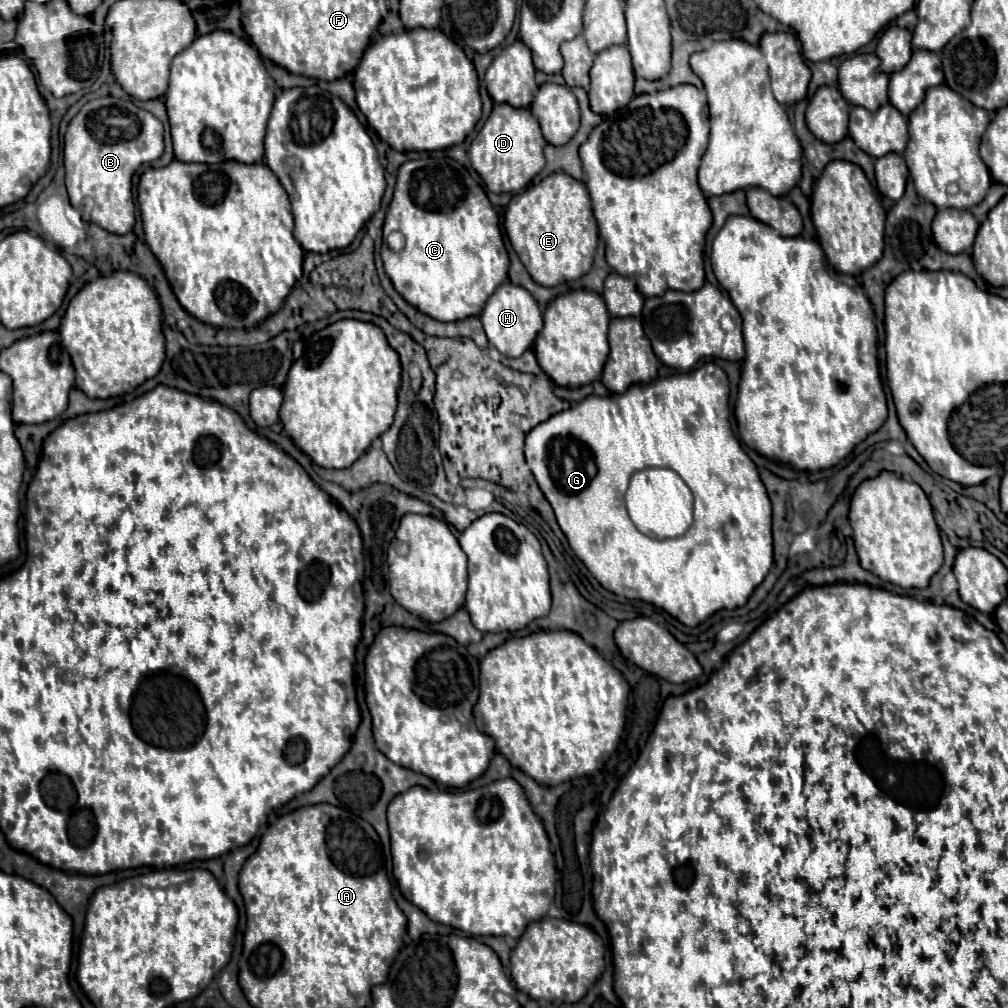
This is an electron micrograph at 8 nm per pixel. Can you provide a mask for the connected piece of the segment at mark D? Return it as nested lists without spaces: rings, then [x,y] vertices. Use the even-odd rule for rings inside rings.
[[[502,103],[494,105],[488,121],[472,141],[468,157],[492,193],[516,193],[526,189],[528,183],[542,171],[546,163],[544,145],[546,143],[536,117],[528,109],[514,109]]]

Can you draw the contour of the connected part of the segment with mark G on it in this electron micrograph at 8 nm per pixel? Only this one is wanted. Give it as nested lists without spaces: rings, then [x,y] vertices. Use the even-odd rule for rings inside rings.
[[[704,363],[698,369],[692,369],[690,373],[676,373],[664,379],[656,379],[648,385],[632,385],[624,395],[606,395],[606,397],[598,397],[598,395],[590,395],[584,401],[580,401],[578,405],[570,407],[568,411],[562,411],[560,415],[550,417],[548,421],[536,425],[528,435],[526,435],[526,461],[540,485],[540,489],[544,491],[546,499],[550,501],[558,525],[564,531],[572,551],[576,553],[576,557],[590,569],[590,573],[600,581],[600,585],[620,597],[628,597],[628,599],[638,599],[638,601],[646,601],[652,603],[664,611],[668,611],[674,619],[678,619],[680,623],[684,623],[686,627],[696,627],[700,625],[704,619],[708,619],[712,613],[720,611],[720,609],[736,609],[742,607],[748,597],[752,595],[752,591],[762,583],[762,579],[766,577],[766,573],[772,567],[772,508],[770,499],[764,491],[764,485],[758,477],[758,469],[752,463],[752,459],[744,453],[744,449],[740,447],[738,439],[732,433],[732,425],[730,425],[730,407],[728,407],[728,377],[726,373],[716,365],[716,363]],[[648,467],[668,467],[672,471],[676,471],[686,485],[692,489],[694,493],[694,525],[686,531],[686,535],[678,537],[678,539],[650,539],[646,535],[642,535],[634,523],[628,517],[626,505],[624,505],[624,493],[628,487],[628,481],[632,477],[632,473],[648,469]]]

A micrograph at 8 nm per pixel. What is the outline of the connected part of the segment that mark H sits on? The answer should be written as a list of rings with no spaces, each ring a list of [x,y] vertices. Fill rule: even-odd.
[[[506,281],[494,291],[494,295],[484,305],[480,321],[484,325],[490,345],[494,345],[506,357],[520,357],[534,345],[538,331],[542,329],[542,311],[534,301],[534,297],[524,287]]]

